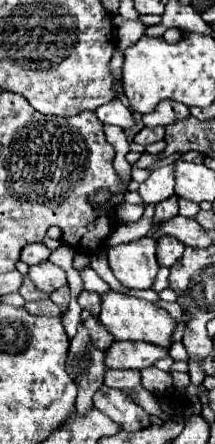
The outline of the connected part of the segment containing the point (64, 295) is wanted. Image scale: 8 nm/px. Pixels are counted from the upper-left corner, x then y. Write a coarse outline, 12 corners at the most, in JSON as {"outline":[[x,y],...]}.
{"outline":[[62,285],[50,295],[62,309],[70,301],[70,285]]}

